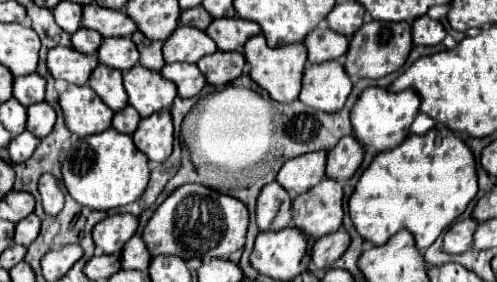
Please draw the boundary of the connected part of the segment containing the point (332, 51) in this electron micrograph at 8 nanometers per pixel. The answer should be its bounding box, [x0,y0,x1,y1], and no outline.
[303,26,349,64]

